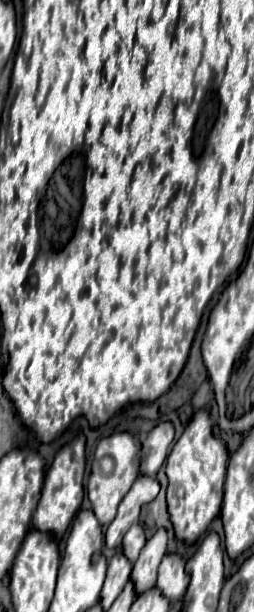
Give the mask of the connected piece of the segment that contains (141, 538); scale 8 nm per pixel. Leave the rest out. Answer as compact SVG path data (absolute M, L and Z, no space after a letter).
M132 524L130 530L128 530L126 536L124 536L124 542L122 542L124 556L126 556L130 562L136 562L140 550L144 548L144 544L146 544L146 536L144 536L142 526L140 526L140 524Z

